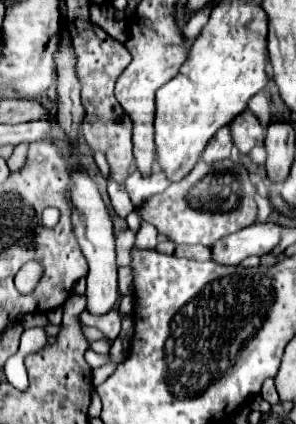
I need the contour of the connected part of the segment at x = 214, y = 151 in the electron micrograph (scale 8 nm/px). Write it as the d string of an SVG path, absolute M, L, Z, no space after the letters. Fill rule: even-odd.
M229 126L221 128L207 144L205 152L203 152L203 160L207 164L213 164L217 160L223 160L223 158L229 158L231 156L231 148L233 148L233 138L231 138L231 132L229 132Z

